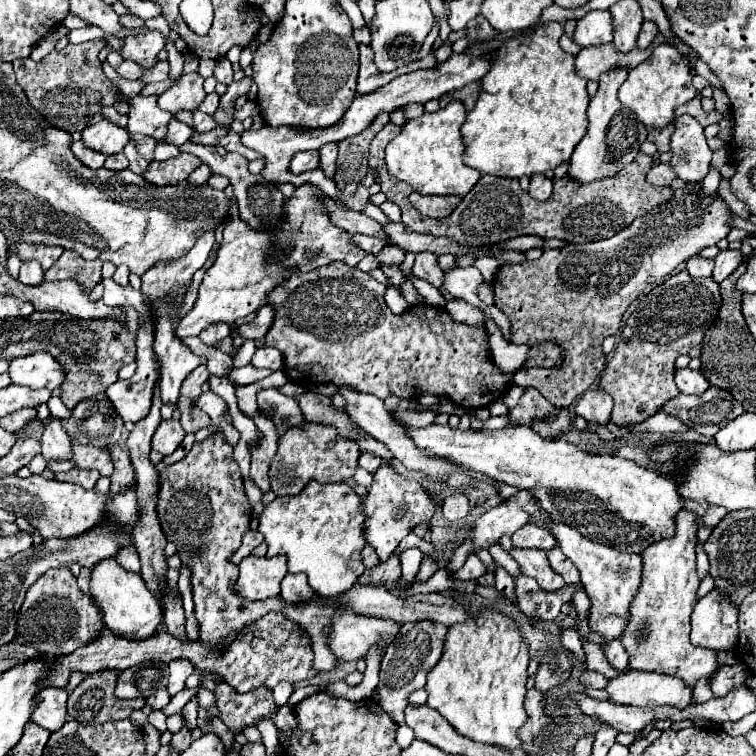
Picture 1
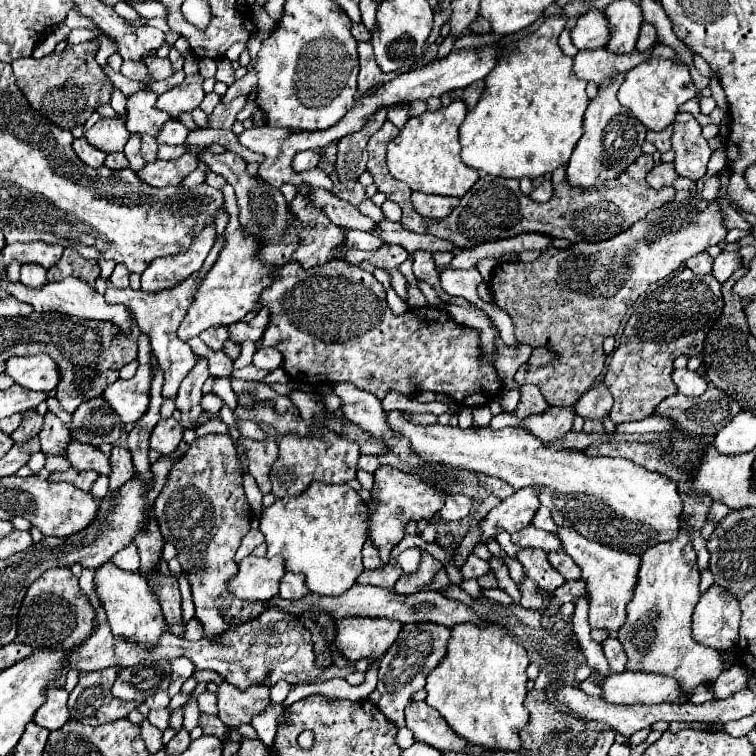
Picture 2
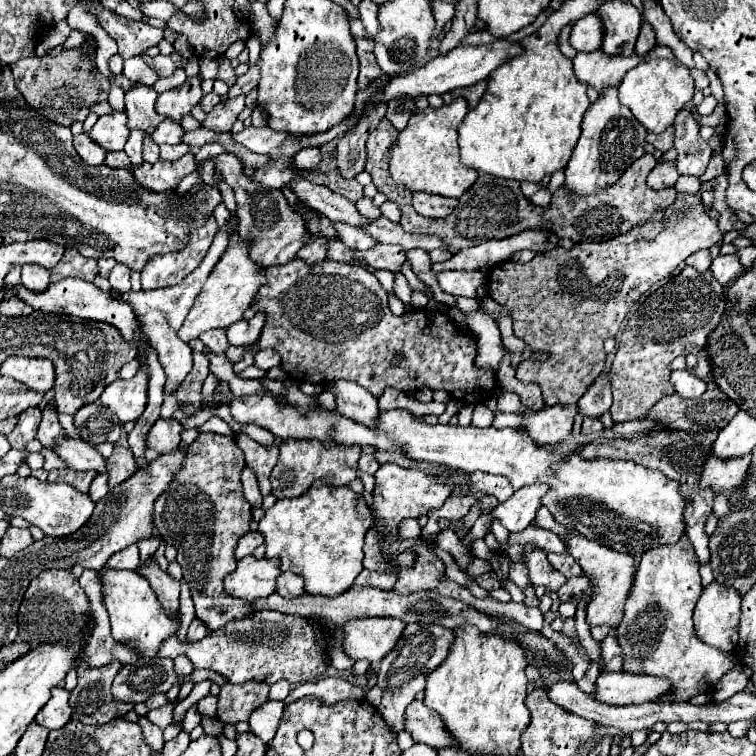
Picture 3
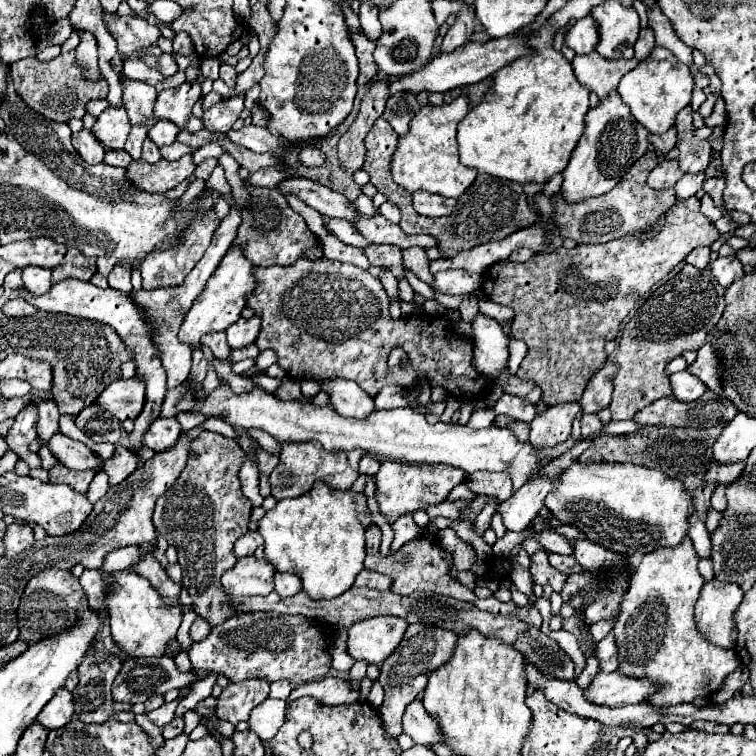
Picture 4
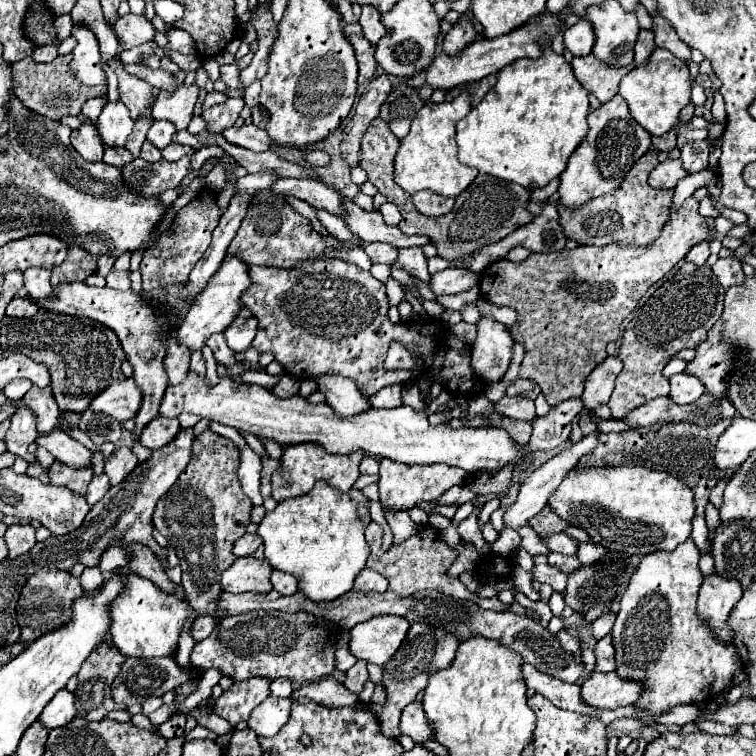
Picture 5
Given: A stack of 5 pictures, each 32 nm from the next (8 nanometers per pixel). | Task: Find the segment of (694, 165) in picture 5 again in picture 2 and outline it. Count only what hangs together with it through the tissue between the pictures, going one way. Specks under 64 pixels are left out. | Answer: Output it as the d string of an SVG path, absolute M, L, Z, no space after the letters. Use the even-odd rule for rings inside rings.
M680 112L674 120L672 148L676 152L674 166L680 176L698 180L706 172L706 164L712 156L712 150L706 138L700 134L702 126L688 112Z

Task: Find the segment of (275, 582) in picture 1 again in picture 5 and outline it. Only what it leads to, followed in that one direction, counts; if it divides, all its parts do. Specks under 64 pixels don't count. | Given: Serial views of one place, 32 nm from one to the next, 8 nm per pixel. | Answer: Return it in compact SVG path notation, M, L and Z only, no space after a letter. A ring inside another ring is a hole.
M254 556L236 558L230 568L222 572L222 590L230 594L242 592L270 592L270 572L268 560L256 560Z

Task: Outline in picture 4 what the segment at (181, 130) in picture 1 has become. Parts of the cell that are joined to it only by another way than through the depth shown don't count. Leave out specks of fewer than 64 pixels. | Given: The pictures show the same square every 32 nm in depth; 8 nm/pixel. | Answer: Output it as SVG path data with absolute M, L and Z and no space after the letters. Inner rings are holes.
M160 120L156 126L152 126L152 128L148 130L148 138L150 138L158 148L162 148L162 146L166 146L166 144L174 144L178 132L180 132L180 130L176 128L176 124L172 124L172 122L168 122L168 120Z

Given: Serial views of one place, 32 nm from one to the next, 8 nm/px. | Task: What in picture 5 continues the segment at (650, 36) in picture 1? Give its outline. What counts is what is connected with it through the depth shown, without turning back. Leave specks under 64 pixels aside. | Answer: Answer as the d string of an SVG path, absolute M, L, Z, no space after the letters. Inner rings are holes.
M640 30L638 40L636 40L636 46L634 46L634 64L636 66L642 66L648 60L648 56L652 54L654 48L656 48L654 34L648 32L648 30Z

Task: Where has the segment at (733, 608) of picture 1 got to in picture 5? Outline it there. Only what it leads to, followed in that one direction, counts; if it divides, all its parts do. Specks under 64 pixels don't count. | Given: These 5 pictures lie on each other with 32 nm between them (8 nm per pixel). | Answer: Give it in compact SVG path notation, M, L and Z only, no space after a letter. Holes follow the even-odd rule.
M718 572L704 576L698 592L698 614L708 622L712 632L722 642L732 642L732 632L726 620L740 598L742 586L736 580L724 578Z

